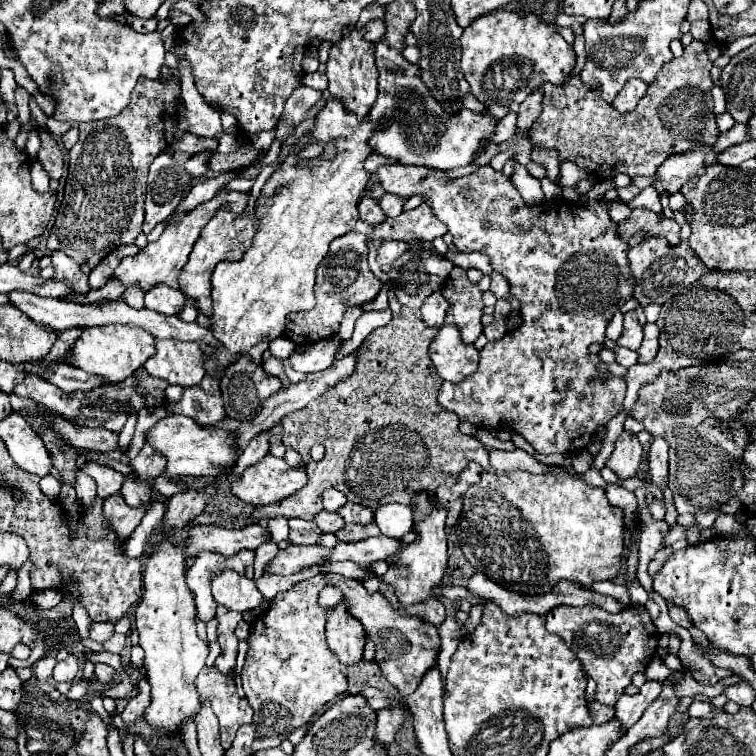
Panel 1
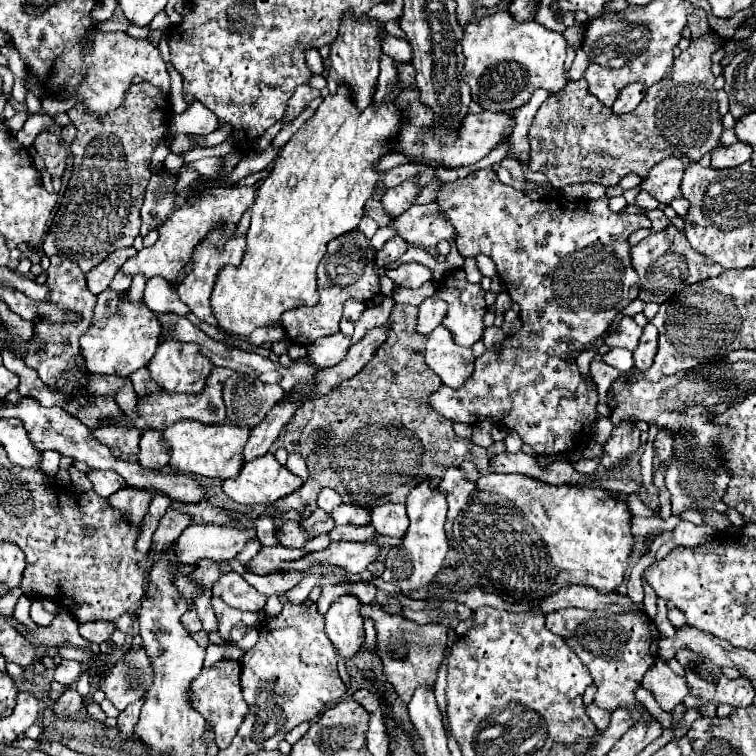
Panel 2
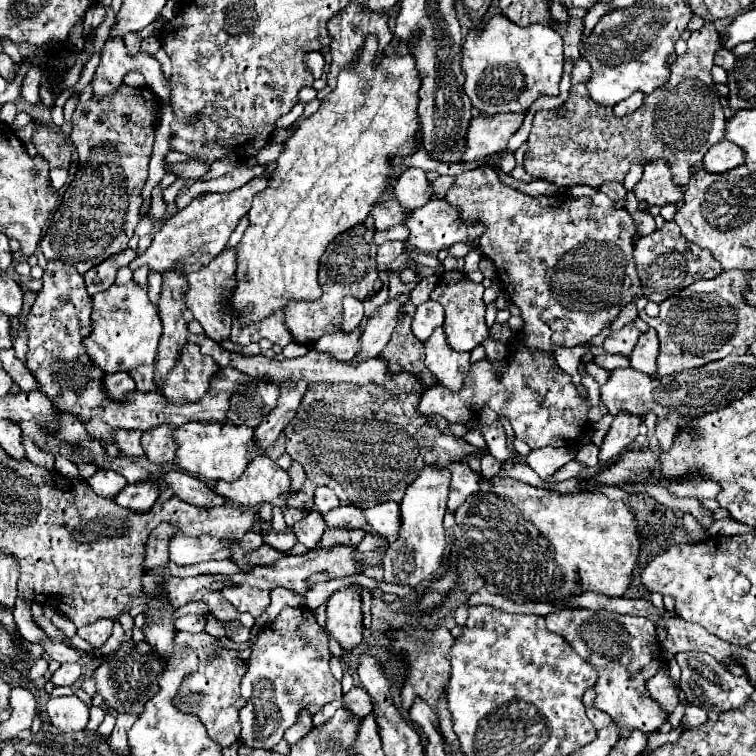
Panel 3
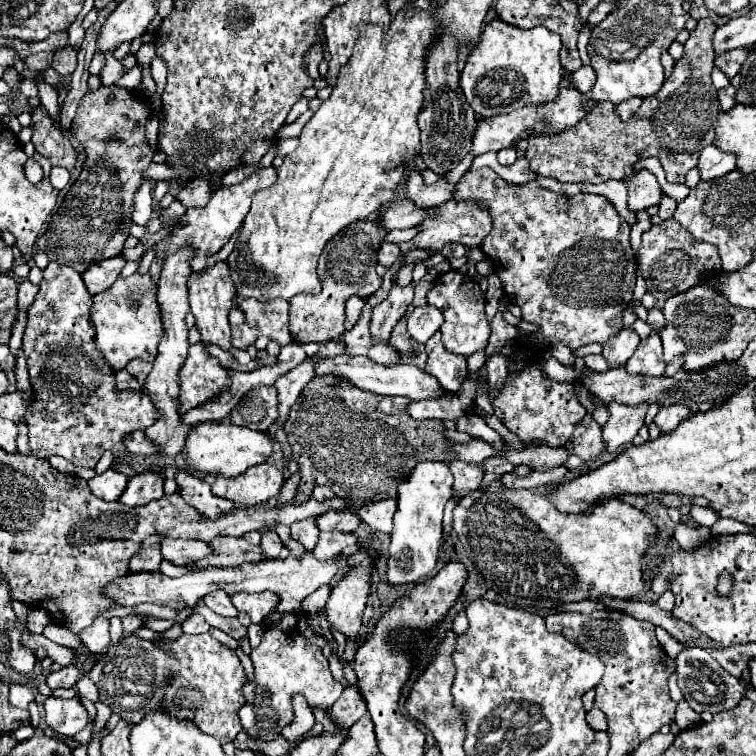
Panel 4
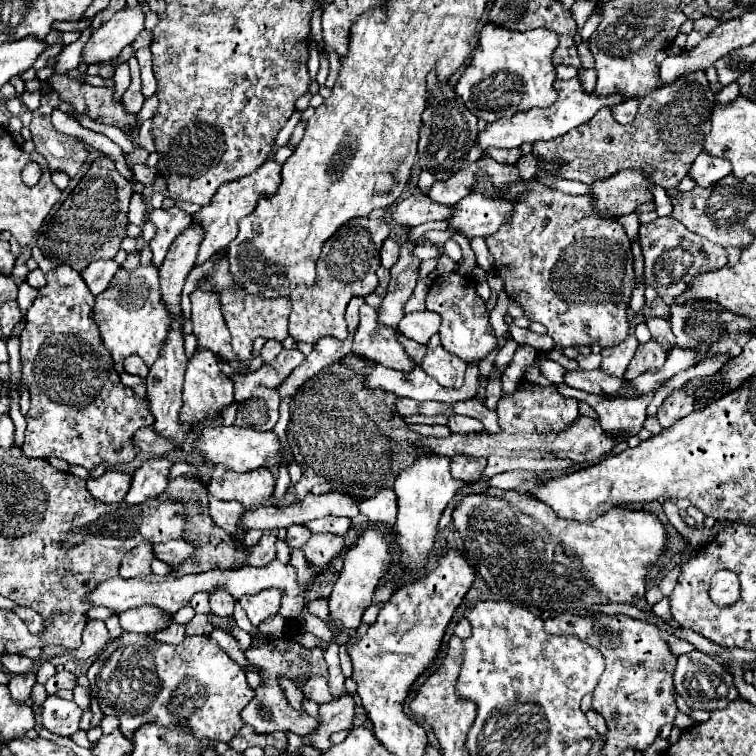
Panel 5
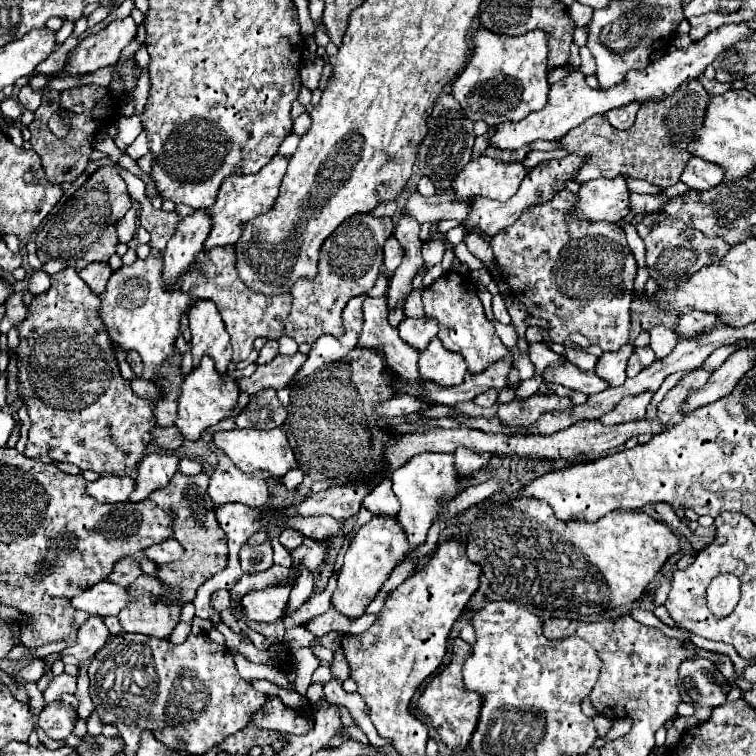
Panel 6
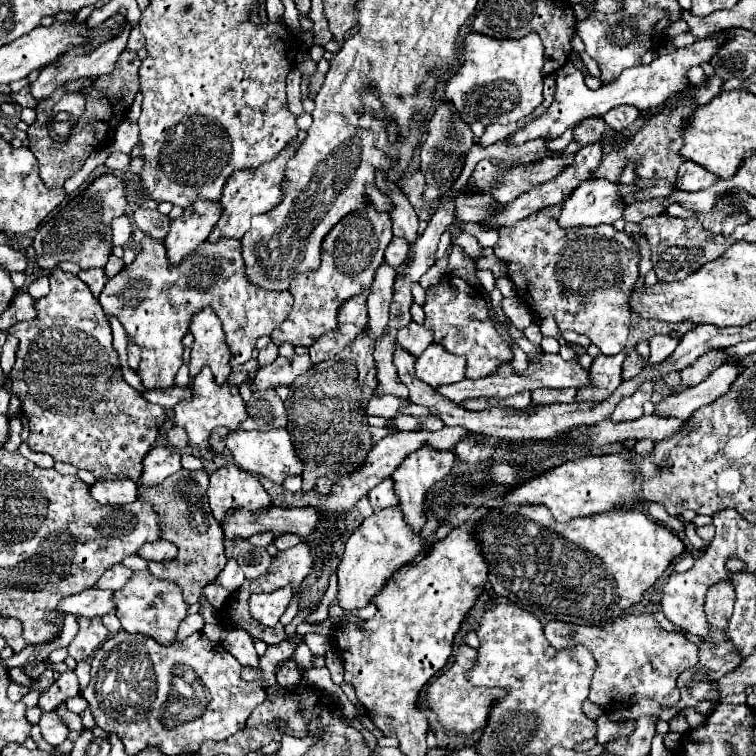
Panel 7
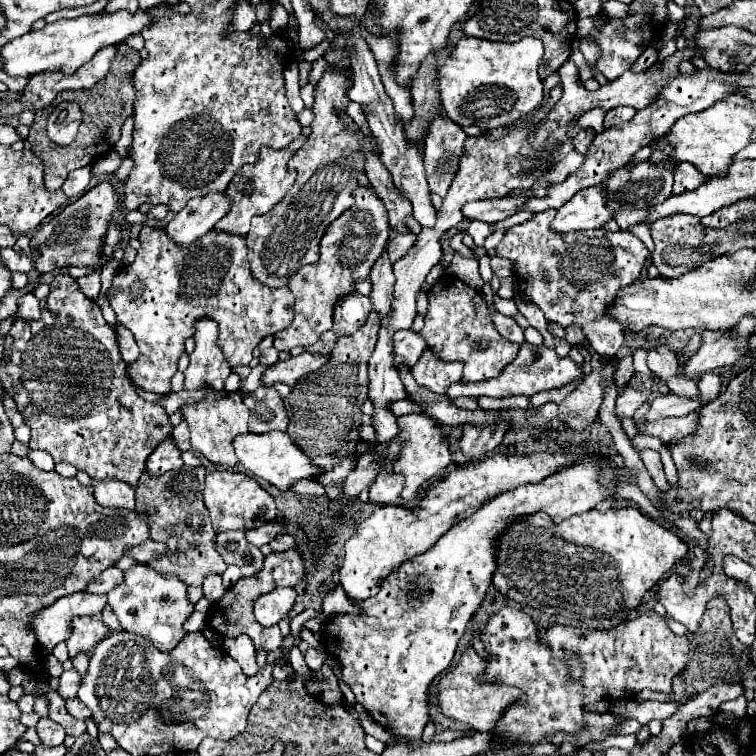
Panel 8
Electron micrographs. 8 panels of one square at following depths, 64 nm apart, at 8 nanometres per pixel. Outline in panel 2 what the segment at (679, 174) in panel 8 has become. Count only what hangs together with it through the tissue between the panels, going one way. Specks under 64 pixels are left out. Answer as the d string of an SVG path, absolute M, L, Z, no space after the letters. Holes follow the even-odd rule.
M736 142L736 144L730 144L730 146L718 146L712 152L710 168L722 170L722 168L740 166L740 164L750 160L750 154L752 154L752 148L748 144L742 144L742 142Z

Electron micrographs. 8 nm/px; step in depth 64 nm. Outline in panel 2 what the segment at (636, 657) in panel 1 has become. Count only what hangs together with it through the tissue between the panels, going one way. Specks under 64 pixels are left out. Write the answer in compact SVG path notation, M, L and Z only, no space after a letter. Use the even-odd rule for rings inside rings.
M564 608L546 614L546 628L562 636L578 658L588 666L594 676L596 696L594 704L614 712L616 708L628 708L632 722L652 722L654 716L634 698L634 690L640 688L642 676L654 666L658 658L660 632L644 612L612 614L606 610L580 610Z

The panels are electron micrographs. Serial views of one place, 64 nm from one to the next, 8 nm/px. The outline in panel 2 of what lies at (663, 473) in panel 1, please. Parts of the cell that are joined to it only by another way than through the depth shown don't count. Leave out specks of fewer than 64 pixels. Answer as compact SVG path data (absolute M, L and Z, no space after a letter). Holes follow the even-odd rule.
M660 428L658 436L654 440L654 446L656 446L656 452L662 460L662 466L666 466L668 458L672 456L672 432L668 432L668 428Z

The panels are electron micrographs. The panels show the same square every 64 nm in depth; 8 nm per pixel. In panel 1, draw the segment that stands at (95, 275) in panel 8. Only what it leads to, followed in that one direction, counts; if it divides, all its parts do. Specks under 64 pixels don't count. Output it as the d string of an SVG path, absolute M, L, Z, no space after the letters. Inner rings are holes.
M130 244L130 246L120 246L120 248L116 248L116 250L112 250L112 252L90 272L90 276L88 276L90 288L92 288L92 290L102 288L102 286L112 278L112 272L114 272L114 268L120 264L120 260L126 258L126 256L134 256L136 252L138 252L138 248L136 248L134 244Z

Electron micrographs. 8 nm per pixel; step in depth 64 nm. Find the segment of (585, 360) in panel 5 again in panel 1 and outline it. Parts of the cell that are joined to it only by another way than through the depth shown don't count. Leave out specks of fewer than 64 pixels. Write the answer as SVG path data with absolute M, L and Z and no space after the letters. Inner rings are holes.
M614 346L612 350L614 350L614 354L616 354L616 362L618 362L620 366L624 366L624 368L630 368L630 366L636 364L636 360L638 360L638 354L632 352L632 350L618 348L618 346Z

